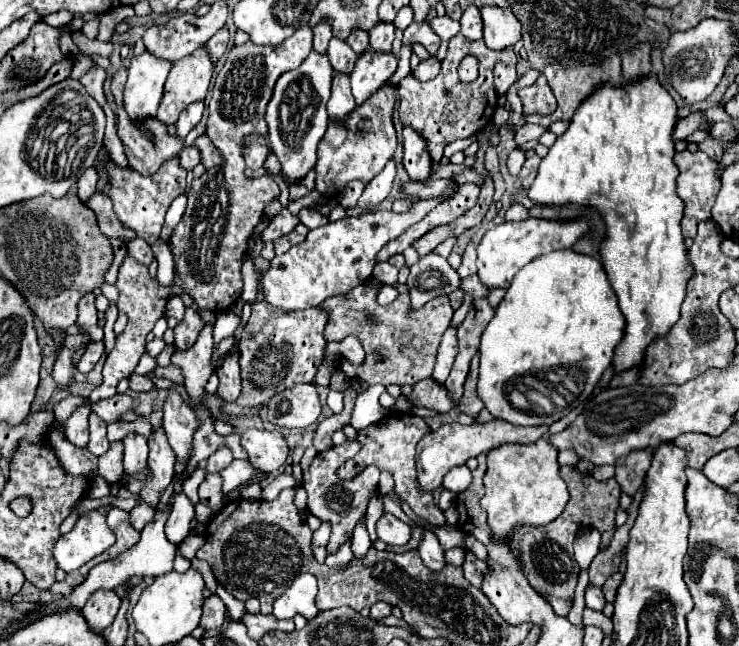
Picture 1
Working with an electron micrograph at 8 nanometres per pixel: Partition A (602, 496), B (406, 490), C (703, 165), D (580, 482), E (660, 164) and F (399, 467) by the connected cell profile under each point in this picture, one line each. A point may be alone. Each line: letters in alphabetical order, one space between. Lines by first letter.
A D
B F
C
E

